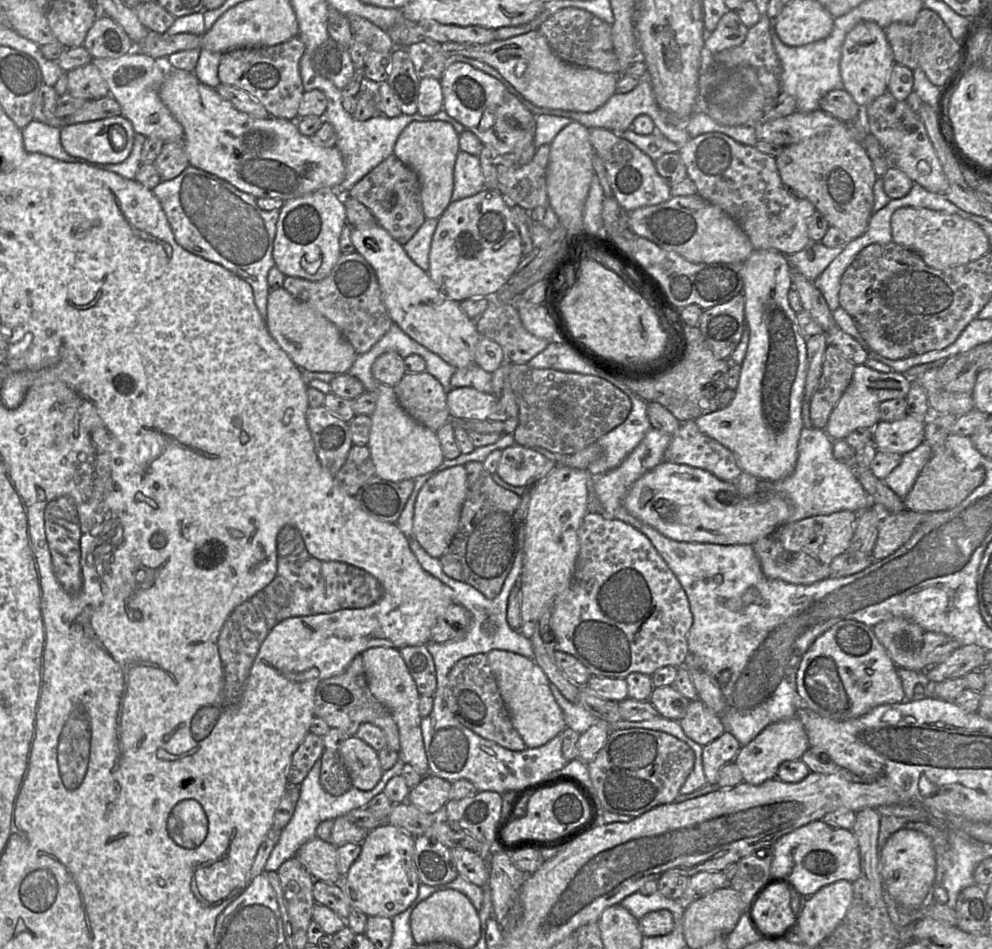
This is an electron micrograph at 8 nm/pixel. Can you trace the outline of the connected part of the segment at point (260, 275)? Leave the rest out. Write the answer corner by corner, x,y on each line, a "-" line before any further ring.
190,165
174,179
162,180
152,192
161,203
176,242
244,279
252,287
254,302
266,322
270,292
267,277
275,266
273,247
280,209
262,210
254,196

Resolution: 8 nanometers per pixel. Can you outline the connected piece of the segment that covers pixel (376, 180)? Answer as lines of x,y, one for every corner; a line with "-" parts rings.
395,154
390,155
365,175
343,198
345,196
353,197
365,205
374,215
378,224
402,246
415,235
426,220
419,177

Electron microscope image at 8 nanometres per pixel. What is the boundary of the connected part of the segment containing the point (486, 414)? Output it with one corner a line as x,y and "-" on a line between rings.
472,387
452,388
447,393
447,406
451,419
504,422
509,418
493,394

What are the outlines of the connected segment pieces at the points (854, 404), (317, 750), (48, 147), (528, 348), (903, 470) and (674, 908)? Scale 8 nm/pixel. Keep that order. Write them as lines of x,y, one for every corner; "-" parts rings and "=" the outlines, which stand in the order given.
864,364
856,365
849,386
829,416
827,425
824,429
825,432
832,440
837,441
844,440
856,429
873,429
880,421
880,405
887,400
906,398
911,381
911,379
906,377
906,373
897,373
895,371
882,373
=
309,732
292,757
288,784
300,786
325,750
322,737
=
32,120
21,129
23,146
30,153
41,153
65,162
84,162
70,156
60,142
61,127
=
495,295
489,297
488,306
475,320
475,325
481,337
501,346
505,361
515,364
527,364
550,343
524,328
515,304
502,303
=
923,442
912,451
903,454
900,464
881,481
904,499
930,456
931,449
926,442
=
637,891
623,899
620,904
638,920
652,911
669,910
674,917
674,926
676,921
683,921
685,911
676,900
665,897
659,891
650,895

